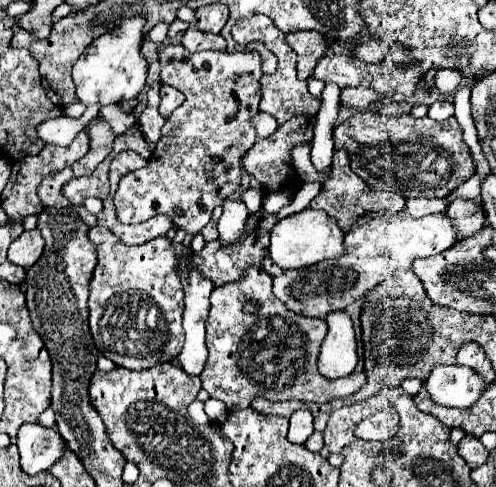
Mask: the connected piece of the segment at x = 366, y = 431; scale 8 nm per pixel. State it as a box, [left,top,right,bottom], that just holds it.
[355,409,397,441]

